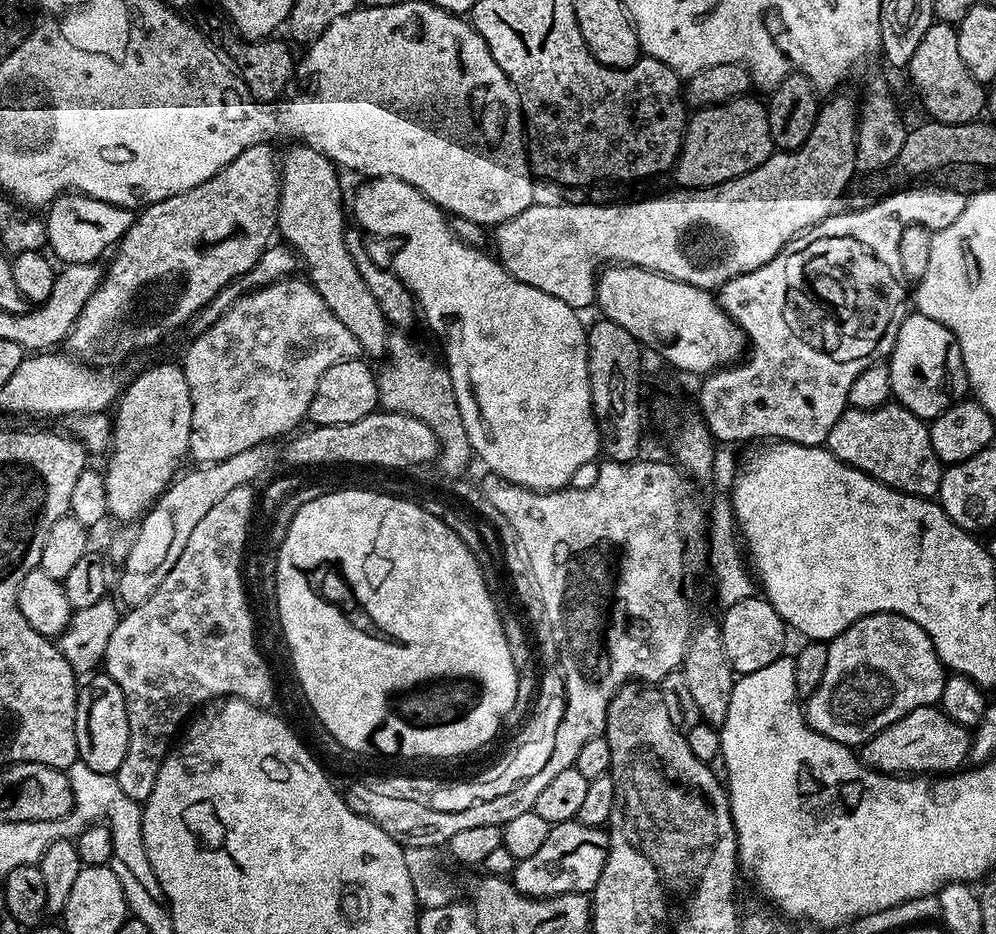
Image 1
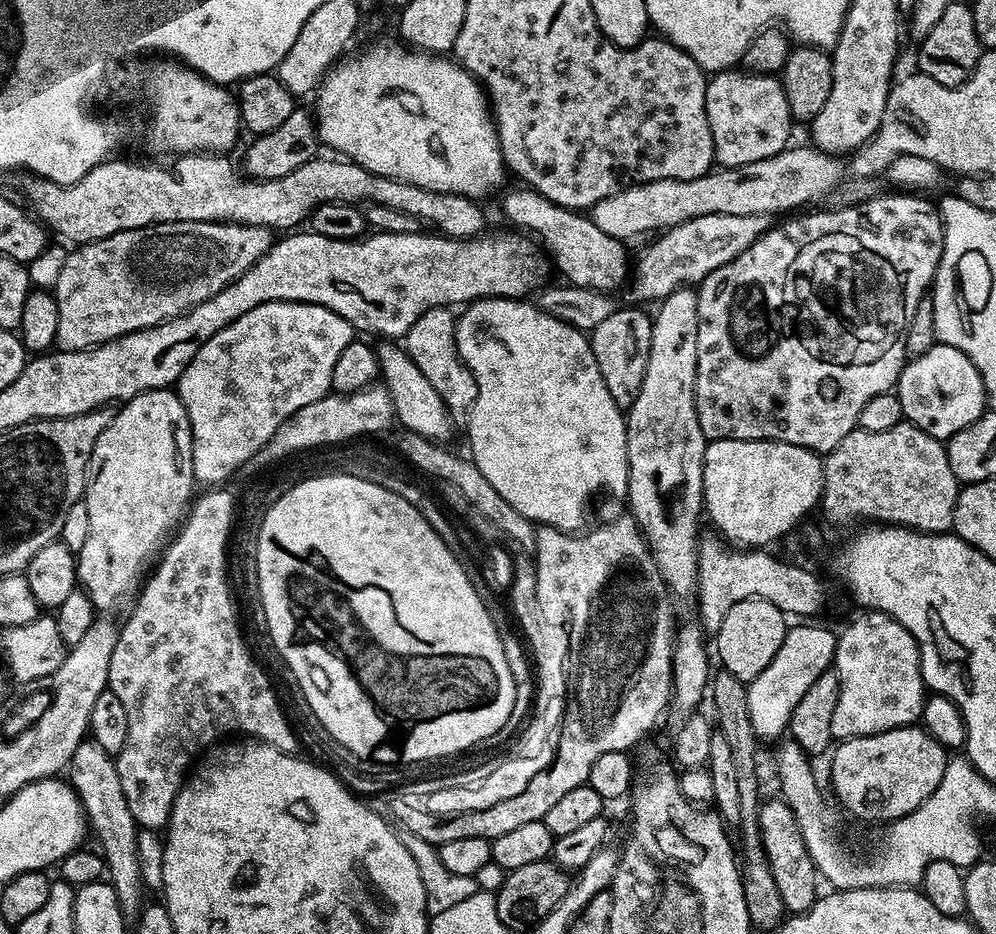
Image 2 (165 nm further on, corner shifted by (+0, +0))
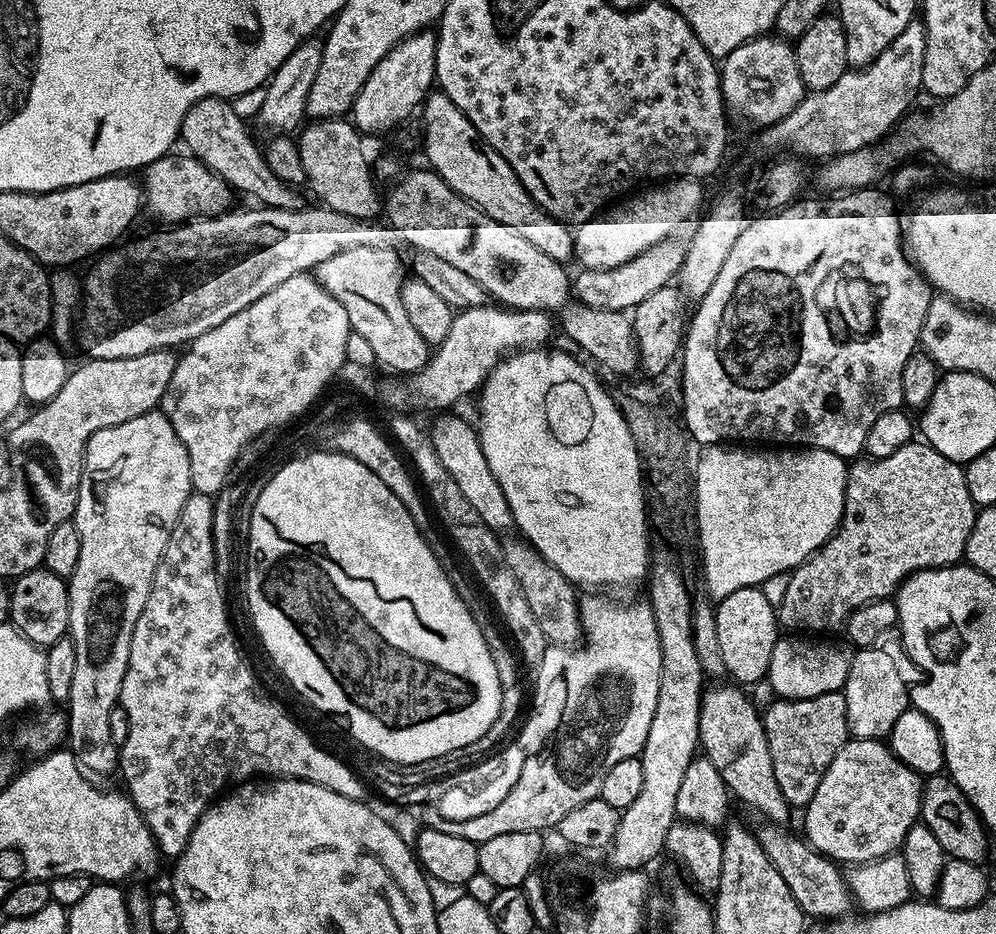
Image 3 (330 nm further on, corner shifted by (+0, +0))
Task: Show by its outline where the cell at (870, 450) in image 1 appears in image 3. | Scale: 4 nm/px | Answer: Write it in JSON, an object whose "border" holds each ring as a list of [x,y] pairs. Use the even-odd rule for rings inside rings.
{"border":[[[913,442],[906,446],[898,446],[898,450],[894,450],[894,454],[877,460],[857,459],[848,469],[844,513],[840,519],[840,525],[836,527],[836,533],[809,560],[799,564],[790,573],[790,586],[786,589],[786,598],[782,598],[782,602],[778,605],[779,627],[781,629],[788,628],[784,630],[792,634],[824,634],[820,632],[832,632],[835,628],[843,629],[851,612],[858,610],[863,604],[895,597],[897,588],[914,573],[927,568],[950,568],[954,564],[961,563],[964,560],[964,551],[966,550],[966,542],[970,538],[970,530],[974,530],[977,511],[978,506],[970,498],[970,490],[966,486],[964,468],[954,463],[950,458],[938,454],[938,450],[934,450],[928,444]]]}

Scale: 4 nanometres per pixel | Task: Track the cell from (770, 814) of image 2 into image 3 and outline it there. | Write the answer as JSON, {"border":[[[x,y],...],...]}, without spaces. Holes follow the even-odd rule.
{"border":[[[743,687],[712,688],[705,691],[700,702],[700,743],[703,755],[714,762],[722,782],[733,797],[736,796],[748,808],[753,808],[765,821],[783,825],[790,813],[790,805],[778,790],[778,778],[774,778],[774,762],[770,762],[770,746],[766,742],[764,721],[757,705]]]}

